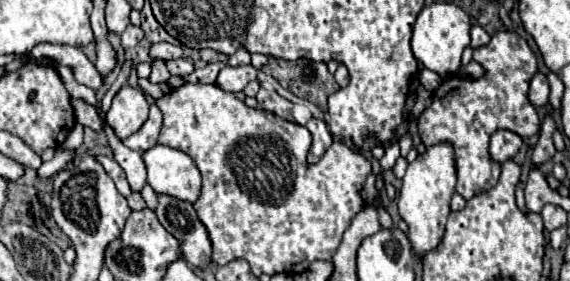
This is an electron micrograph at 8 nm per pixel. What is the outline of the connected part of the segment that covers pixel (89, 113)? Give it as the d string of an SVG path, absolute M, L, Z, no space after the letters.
M72 99L74 101L74 113L78 117L78 123L82 123L84 127L94 129L96 133L102 131L102 119L98 115L98 111L86 103L82 103L80 99Z

